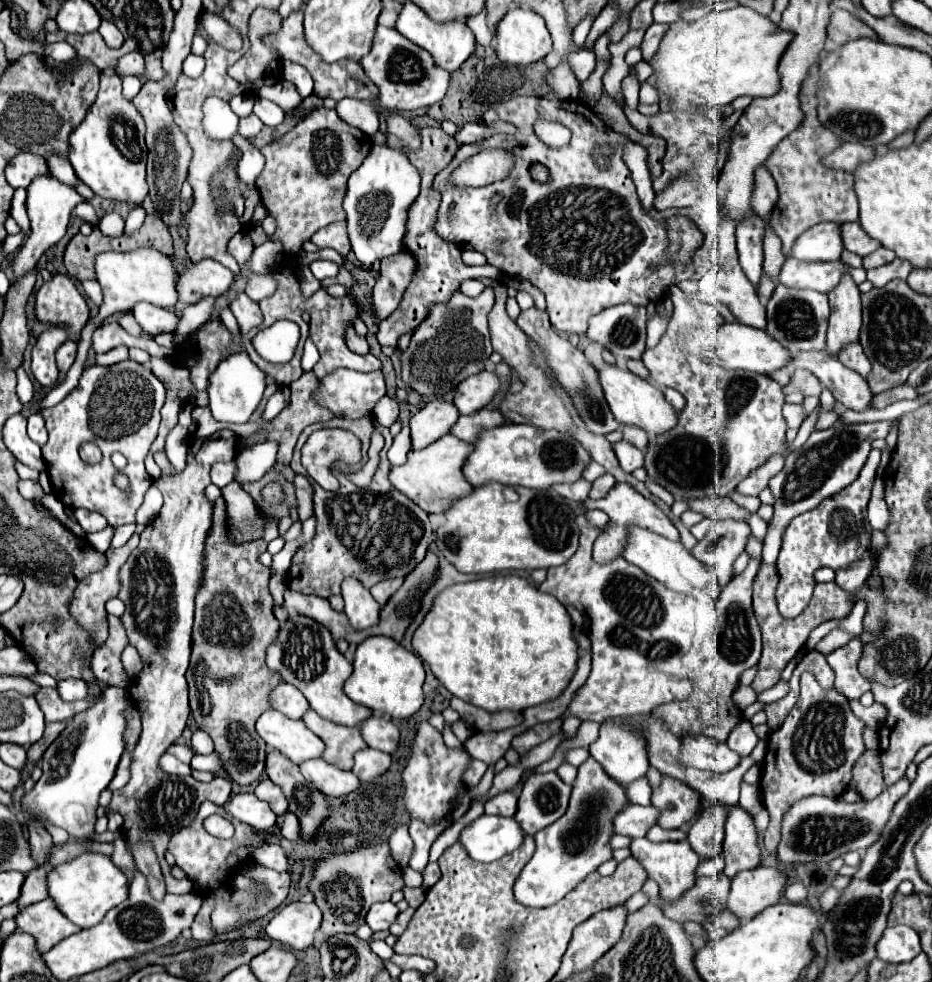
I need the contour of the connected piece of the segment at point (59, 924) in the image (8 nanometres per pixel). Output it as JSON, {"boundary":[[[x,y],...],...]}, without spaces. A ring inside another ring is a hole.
{"boundary":[[[51,898],[23,908],[15,916],[15,922],[21,932],[27,932],[37,940],[37,950],[41,954],[51,950],[63,938],[81,930],[57,908]]]}

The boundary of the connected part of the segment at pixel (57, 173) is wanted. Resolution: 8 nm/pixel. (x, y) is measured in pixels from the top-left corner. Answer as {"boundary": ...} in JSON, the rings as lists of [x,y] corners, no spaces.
{"boundary":[[[53,154],[53,156],[47,160],[47,164],[49,164],[51,174],[53,174],[55,178],[59,178],[61,182],[67,182],[67,186],[75,186],[75,184],[79,182],[79,178],[75,176],[75,170],[71,168],[69,160],[59,158],[57,154]]]}

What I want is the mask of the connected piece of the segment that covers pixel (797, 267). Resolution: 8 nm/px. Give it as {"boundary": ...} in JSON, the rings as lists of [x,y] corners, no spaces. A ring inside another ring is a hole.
{"boundary":[[[787,258],[779,274],[779,282],[791,288],[811,288],[817,292],[831,292],[845,272],[841,260],[835,262],[803,262]]]}

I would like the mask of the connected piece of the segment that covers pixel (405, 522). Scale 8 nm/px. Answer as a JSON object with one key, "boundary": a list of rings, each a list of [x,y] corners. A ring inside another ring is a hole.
{"boundary":[[[373,416],[357,420],[357,422],[333,418],[333,420],[327,420],[323,424],[313,424],[305,428],[298,439],[295,450],[293,450],[293,460],[291,460],[293,472],[303,474],[303,466],[299,460],[301,458],[301,446],[305,444],[314,431],[325,428],[325,426],[349,430],[361,440],[361,444],[369,444],[371,432],[377,430],[385,438],[385,448],[381,452],[379,472],[375,474],[375,478],[367,490],[357,488],[347,476],[341,476],[341,488],[337,490],[337,494],[323,490],[317,482],[311,480],[313,506],[315,506],[315,516],[317,516],[317,532],[315,532],[315,540],[311,540],[311,544],[307,544],[307,548],[299,548],[299,552],[295,552],[291,568],[287,572],[287,588],[293,592],[315,594],[321,598],[329,598],[333,594],[339,594],[339,586],[345,578],[357,578],[365,588],[371,588],[373,584],[377,584],[381,580],[407,576],[425,558],[425,552],[431,544],[431,534],[433,534],[427,512],[423,512],[419,506],[415,506],[407,498],[399,500],[399,504],[407,510],[407,516],[403,516],[395,524],[395,526],[401,526],[401,534],[389,536],[389,534],[379,532],[381,516],[377,516],[377,502],[383,502],[383,498],[391,490],[395,490],[387,478],[391,464],[385,458],[385,452],[391,448],[393,438],[389,434],[389,428],[383,428],[379,422],[375,422]]]}

